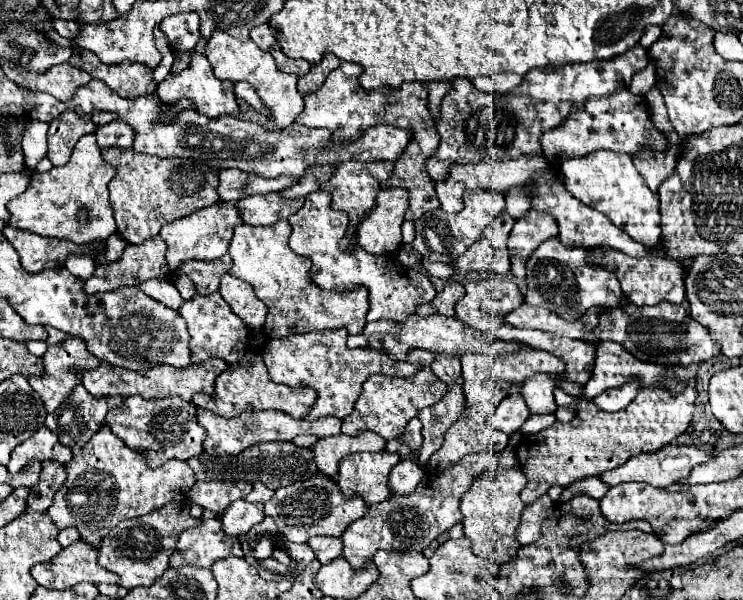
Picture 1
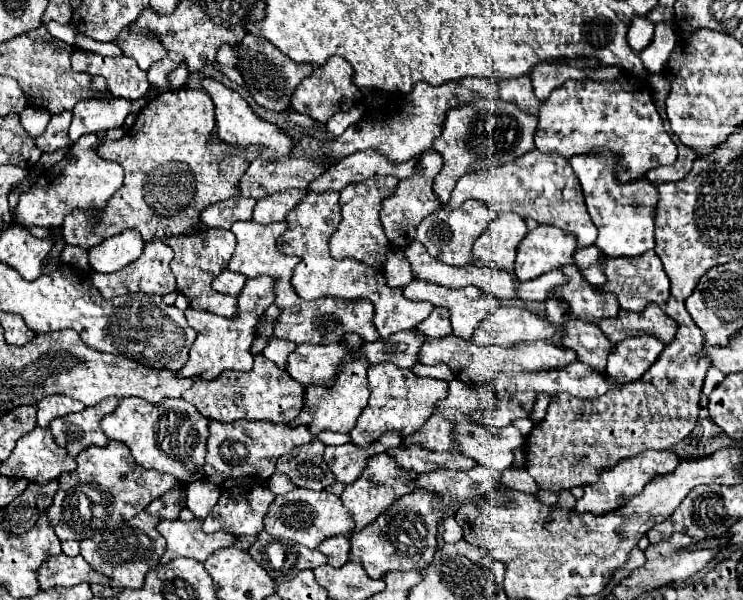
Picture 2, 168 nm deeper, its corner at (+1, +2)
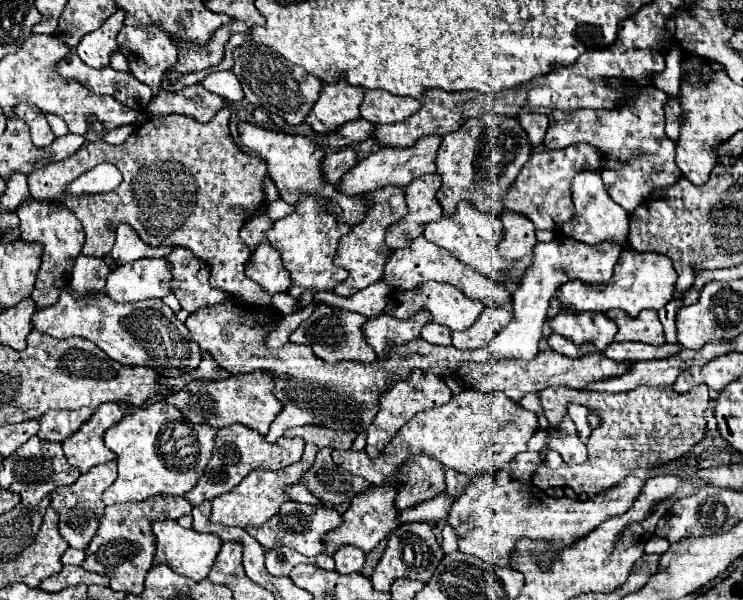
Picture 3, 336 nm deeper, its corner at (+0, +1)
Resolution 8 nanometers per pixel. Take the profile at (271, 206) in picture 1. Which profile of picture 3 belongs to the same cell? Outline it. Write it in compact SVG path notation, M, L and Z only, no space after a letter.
M278 198L276 202L270 202L270 204L268 204L266 214L268 214L272 220L278 220L278 218L288 216L292 210L294 210L294 206L288 206L288 204L286 204L282 198Z

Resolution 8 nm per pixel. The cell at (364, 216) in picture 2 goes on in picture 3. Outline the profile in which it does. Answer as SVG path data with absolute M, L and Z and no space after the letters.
M384 186L382 190L372 192L370 198L372 198L370 200L372 206L370 206L364 222L360 226L352 226L352 232L340 240L338 256L334 260L334 264L348 270L348 278L334 286L334 294L344 296L344 298L348 298L348 296L356 294L358 290L364 290L364 286L370 286L380 280L380 276L384 272L384 264L386 264L388 256L392 254L392 250L384 242L384 234L390 224L400 222L400 218L404 218L404 214L408 212L406 202L404 202L404 190L400 186Z

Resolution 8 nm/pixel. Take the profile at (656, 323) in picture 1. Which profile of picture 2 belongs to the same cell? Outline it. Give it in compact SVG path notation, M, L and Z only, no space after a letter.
M647 305L643 313L631 313L621 309L617 319L599 321L599 329L613 345L627 337L641 335L659 337L659 341L663 341L665 345L675 339L675 321L671 321L671 317L667 317L659 305Z

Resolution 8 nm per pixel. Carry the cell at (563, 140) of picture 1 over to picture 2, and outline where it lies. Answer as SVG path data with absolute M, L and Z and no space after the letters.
M631 75L617 81L567 81L555 89L541 105L535 147L543 153L559 153L567 159L597 147L611 149L623 159L619 181L643 177L649 169L671 165L677 159L677 147L655 109L647 79Z

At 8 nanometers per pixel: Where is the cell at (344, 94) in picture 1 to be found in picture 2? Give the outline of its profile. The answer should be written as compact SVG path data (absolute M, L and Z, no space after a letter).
M427 149L425 153L419 155L413 175L405 177L403 181L399 181L395 193L383 199L381 223L383 223L383 229L385 229L385 235L387 235L389 243L393 247L407 247L413 241L413 237L415 237L415 227L419 225L419 221L425 219L431 213L437 213L443 207L437 201L437 197L435 197L435 193L431 189L433 179L441 171L441 167L443 167L443 159L439 157L439 153L435 149Z

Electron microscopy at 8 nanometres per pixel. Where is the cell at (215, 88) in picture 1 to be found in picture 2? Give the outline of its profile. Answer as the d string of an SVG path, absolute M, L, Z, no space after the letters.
M201 77L199 85L203 91L207 91L207 95L213 99L215 105L215 133L227 141L229 145L239 145L239 147L247 147L247 145L265 145L267 149L263 151L271 161L283 159L291 153L293 141L273 123L267 123L265 119L261 119L249 105L247 101L231 87L223 85L221 81L213 79L213 77Z

